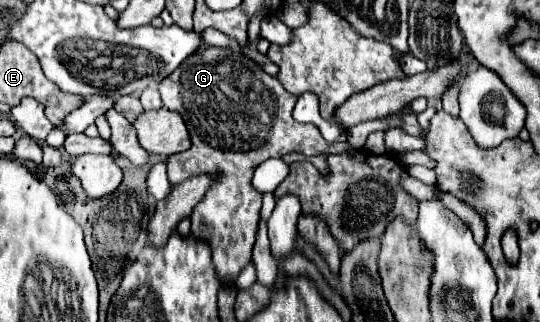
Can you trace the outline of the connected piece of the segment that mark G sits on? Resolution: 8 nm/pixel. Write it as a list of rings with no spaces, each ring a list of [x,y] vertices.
[[[237,46],[231,48],[201,48],[201,52],[195,52],[173,72],[173,76],[167,76],[159,84],[159,92],[163,98],[163,106],[179,112],[181,118],[187,124],[187,130],[191,134],[191,148],[173,154],[167,160],[167,174],[171,186],[181,184],[187,178],[193,176],[219,176],[217,184],[209,188],[209,194],[203,196],[203,200],[193,208],[191,214],[191,234],[205,240],[211,246],[211,256],[215,264],[217,278],[225,286],[235,286],[237,276],[249,264],[251,260],[251,250],[255,244],[255,234],[257,234],[257,224],[259,224],[259,210],[261,210],[261,192],[251,184],[255,168],[265,162],[267,158],[281,158],[283,154],[289,152],[301,152],[305,156],[331,156],[345,152],[347,156],[353,156],[353,152],[359,152],[359,148],[351,146],[349,142],[327,142],[319,128],[313,124],[299,124],[291,118],[291,110],[297,102],[295,96],[283,90],[277,78],[265,74],[251,58],[243,56]]]

